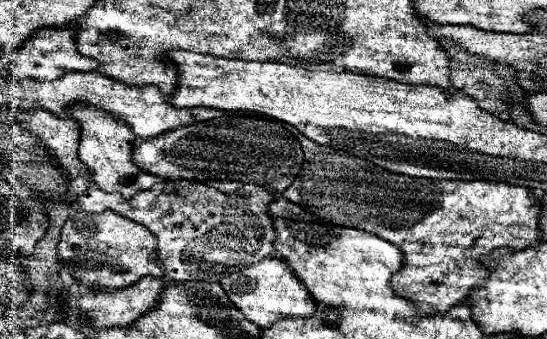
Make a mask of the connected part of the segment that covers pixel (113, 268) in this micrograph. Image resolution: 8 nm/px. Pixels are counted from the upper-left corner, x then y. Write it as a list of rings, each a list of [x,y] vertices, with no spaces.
[[[110,210],[100,214],[72,212],[60,234],[58,258],[76,280],[92,286],[96,284],[104,290],[130,286],[148,274],[164,280],[164,268],[160,268],[160,258],[156,256],[156,238],[152,232],[148,232],[142,224],[136,224],[134,220]]]

